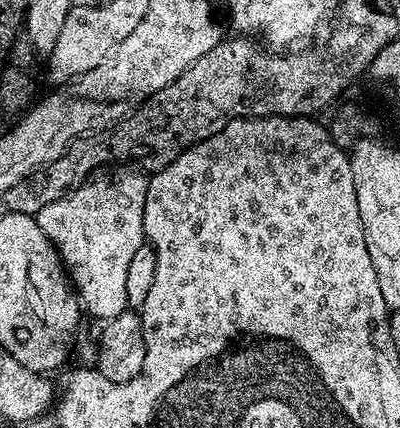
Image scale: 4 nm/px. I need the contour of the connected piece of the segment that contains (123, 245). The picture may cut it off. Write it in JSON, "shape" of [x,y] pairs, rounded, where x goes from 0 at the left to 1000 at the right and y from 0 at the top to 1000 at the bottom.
{"shape":[[[293,383],[215,416],[213,428],[165,463],[118,477],[118,486],[88,505],[98,533],[108,533],[118,561],[143,582],[220,741],[225,734],[233,743],[270,748],[298,738],[323,715],[318,626],[338,589],[368,565],[358,495],[370,437],[373,416],[350,395]]]}

